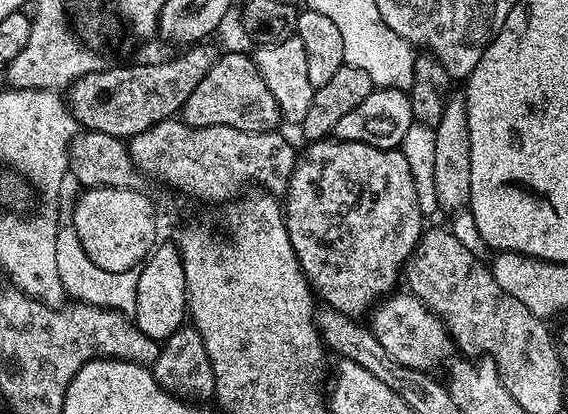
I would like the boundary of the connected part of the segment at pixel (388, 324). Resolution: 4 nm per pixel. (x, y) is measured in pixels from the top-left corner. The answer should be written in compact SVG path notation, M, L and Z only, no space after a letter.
M409 291L399 292L392 292L374 306L369 328L377 343L381 343L381 347L385 347L385 351L393 355L397 363L424 371L434 370L434 365L441 364L443 360L446 362L452 356L451 335L443 326L441 318L432 313L431 308L420 297L414 297Z

